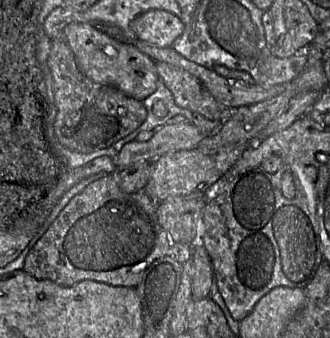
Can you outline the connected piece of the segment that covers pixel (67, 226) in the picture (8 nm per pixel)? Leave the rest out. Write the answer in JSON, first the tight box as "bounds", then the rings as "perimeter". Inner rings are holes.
{"bounds":[23,173,171,288],"perimeter":[[[113,173],[90,183],[72,197],[29,251],[23,271],[36,279],[51,280],[62,286],[72,286],[82,280],[93,280],[111,286],[136,288],[148,266],[168,255],[171,244],[168,233],[158,221],[157,204],[144,190],[134,193],[123,192]]]}

